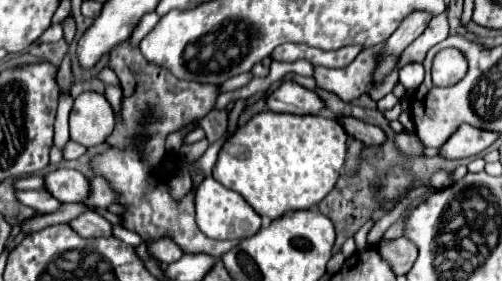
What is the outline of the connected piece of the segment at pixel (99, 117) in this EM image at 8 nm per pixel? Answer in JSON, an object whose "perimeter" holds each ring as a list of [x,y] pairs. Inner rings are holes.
{"perimeter":[[[83,92],[77,96],[69,116],[69,128],[71,140],[85,148],[103,144],[115,128],[115,114],[105,96],[97,92]]]}

